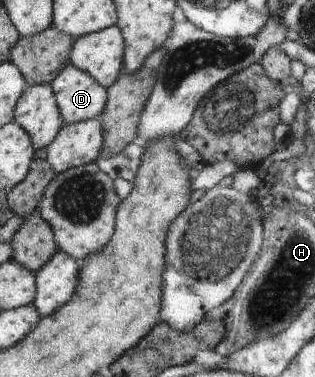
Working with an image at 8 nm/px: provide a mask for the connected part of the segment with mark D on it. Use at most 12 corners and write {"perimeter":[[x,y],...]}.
{"perimeter":[[69,63],[50,85],[64,124],[99,119],[107,91]]}

